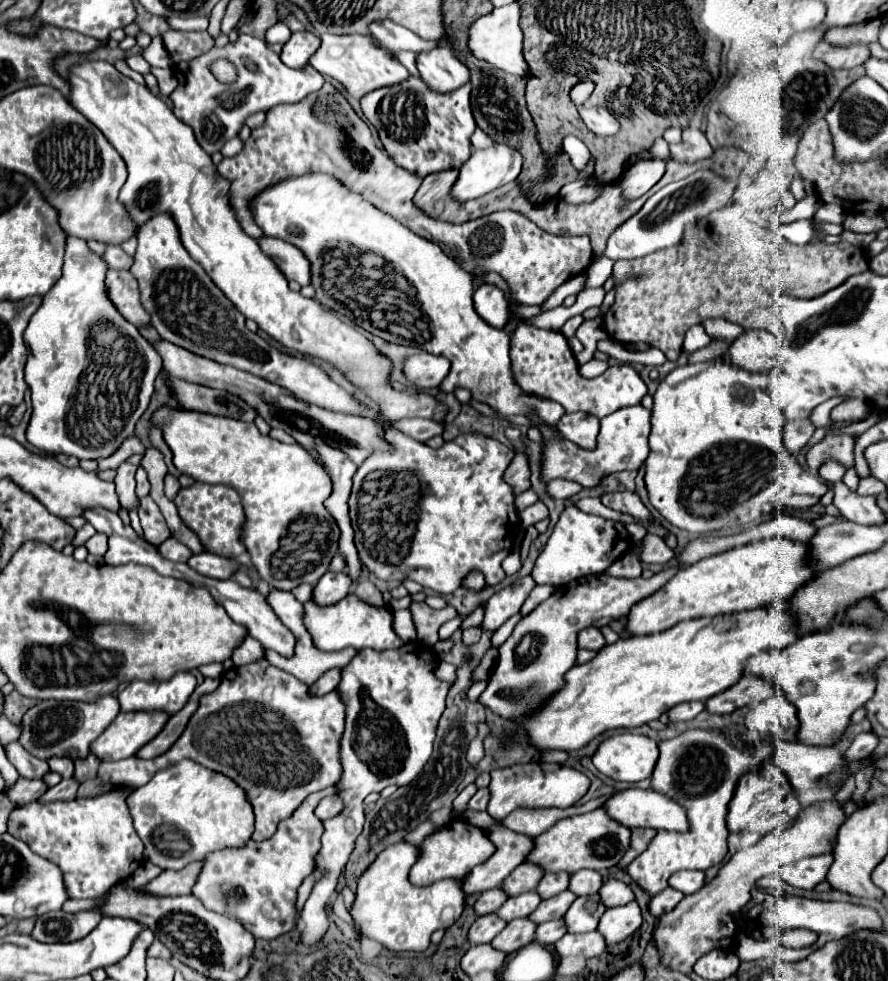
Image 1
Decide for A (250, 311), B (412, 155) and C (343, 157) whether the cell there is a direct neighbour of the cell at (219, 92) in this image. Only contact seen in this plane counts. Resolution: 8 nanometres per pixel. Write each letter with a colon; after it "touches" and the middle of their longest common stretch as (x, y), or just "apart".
A: touches (192, 131)
B: apart
C: touches (299, 100)

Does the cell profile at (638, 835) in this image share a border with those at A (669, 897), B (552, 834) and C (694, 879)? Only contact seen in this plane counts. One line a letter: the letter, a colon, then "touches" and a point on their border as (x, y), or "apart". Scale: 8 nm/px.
A: apart
B: touches (628, 847)
C: apart

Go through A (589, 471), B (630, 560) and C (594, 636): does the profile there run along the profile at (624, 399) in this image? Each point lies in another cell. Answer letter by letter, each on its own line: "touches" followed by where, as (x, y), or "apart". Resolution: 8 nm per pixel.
A: touches (620, 409)
B: apart
C: apart

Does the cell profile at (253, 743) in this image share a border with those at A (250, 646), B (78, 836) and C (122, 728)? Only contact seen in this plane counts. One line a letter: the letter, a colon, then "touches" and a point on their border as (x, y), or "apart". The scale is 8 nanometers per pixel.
A: touches (248, 663)
B: touches (123, 785)
C: touches (118, 760)

